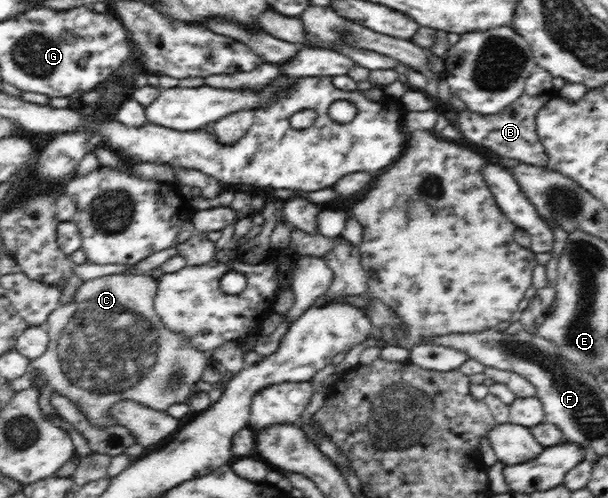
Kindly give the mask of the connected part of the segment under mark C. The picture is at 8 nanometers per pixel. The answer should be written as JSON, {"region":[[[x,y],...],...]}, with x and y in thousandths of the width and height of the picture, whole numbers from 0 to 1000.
{"region":[[[202,548],[181,550],[135,564],[135,572],[125,580],[125,592],[115,600],[117,604],[112,610],[95,616],[95,620],[79,633],[79,641],[76,641],[74,655],[82,681],[79,697],[76,705],[69,709],[69,715],[63,715],[51,723],[49,743],[66,743],[77,763],[77,777],[89,787],[109,795],[112,803],[122,807],[125,817],[128,817],[141,839],[148,843],[148,851],[155,851],[155,855],[178,857],[189,851],[186,837],[183,837],[176,825],[183,823],[184,813],[194,809],[194,805],[217,803],[230,813],[265,827],[273,827],[276,817],[286,809],[304,809],[313,795],[324,787],[322,769],[331,763],[329,755],[332,747],[344,737],[345,725],[350,723],[345,707],[309,697],[303,675],[278,665],[278,661],[271,657],[265,637],[257,631],[257,622],[253,622],[258,576],[260,566],[247,554],[247,548],[237,552],[204,552]]]}

